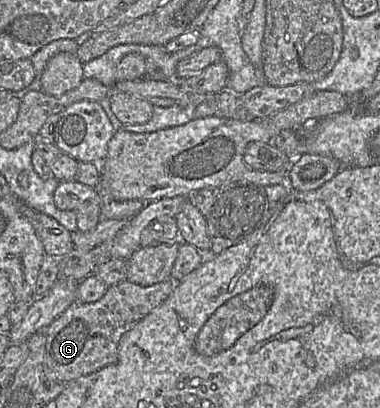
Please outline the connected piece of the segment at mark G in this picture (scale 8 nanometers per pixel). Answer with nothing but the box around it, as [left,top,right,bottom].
[44,278,175,383]

